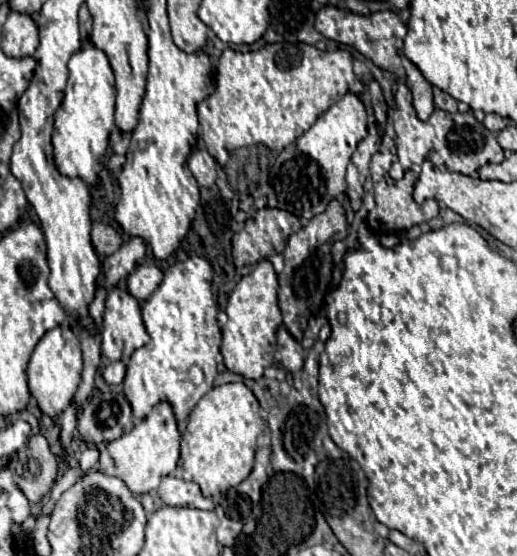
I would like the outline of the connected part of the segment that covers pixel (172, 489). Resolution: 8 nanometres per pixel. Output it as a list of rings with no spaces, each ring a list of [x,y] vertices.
[[[165,477],[157,489],[161,501],[169,507],[193,507],[193,509],[213,509],[213,501],[203,497],[195,483],[187,483],[177,477]]]

